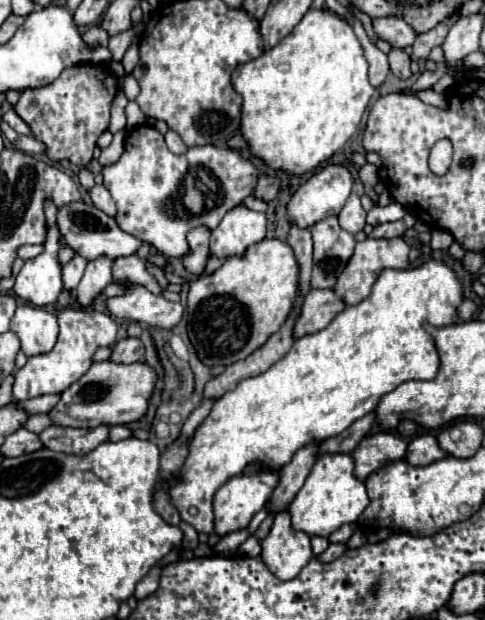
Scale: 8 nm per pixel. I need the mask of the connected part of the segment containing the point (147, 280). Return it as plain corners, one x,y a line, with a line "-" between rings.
128,255
128,257
118,257
114,261
114,269
112,269
114,281
124,283
124,281
134,281
144,285
148,291
152,291
154,295
162,295
162,287
158,285
158,281
154,279
154,275
148,271
146,263
138,257
138,255

